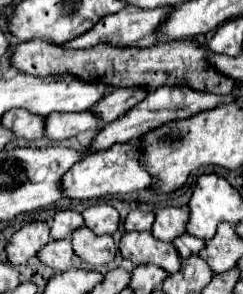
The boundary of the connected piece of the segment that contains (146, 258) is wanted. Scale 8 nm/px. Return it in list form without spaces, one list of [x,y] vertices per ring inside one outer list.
[[[126,232],[120,240],[122,258],[132,264],[156,264],[168,274],[180,270],[180,258],[172,244],[156,240],[150,232]]]

